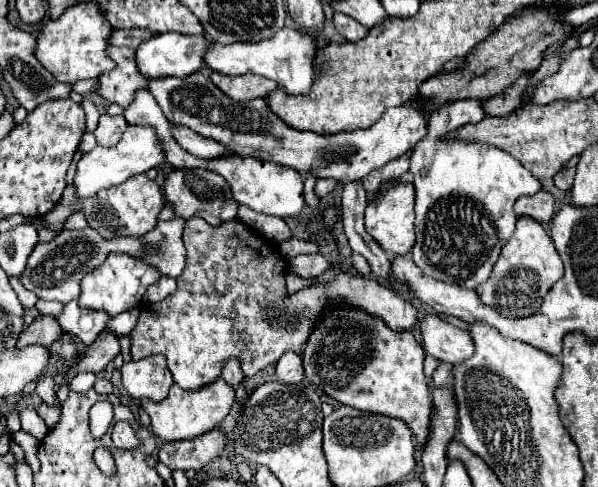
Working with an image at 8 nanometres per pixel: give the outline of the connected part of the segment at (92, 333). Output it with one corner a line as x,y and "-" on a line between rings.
77,300
63,306
63,310
55,316
63,332
77,336
83,344
93,344
95,338
101,334
105,324
109,322
109,316
103,316
103,312
91,312
85,308
79,308

